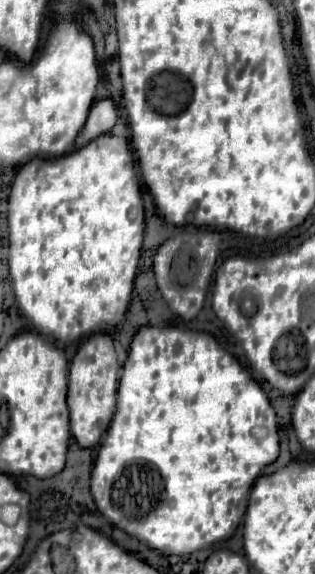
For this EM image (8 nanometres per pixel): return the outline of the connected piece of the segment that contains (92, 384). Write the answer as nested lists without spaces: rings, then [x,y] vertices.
[[[95,333],[87,337],[71,361],[69,387],[67,387],[71,433],[81,447],[97,445],[101,435],[107,431],[111,417],[115,413],[117,381],[119,381],[119,365],[113,337],[109,333]]]

